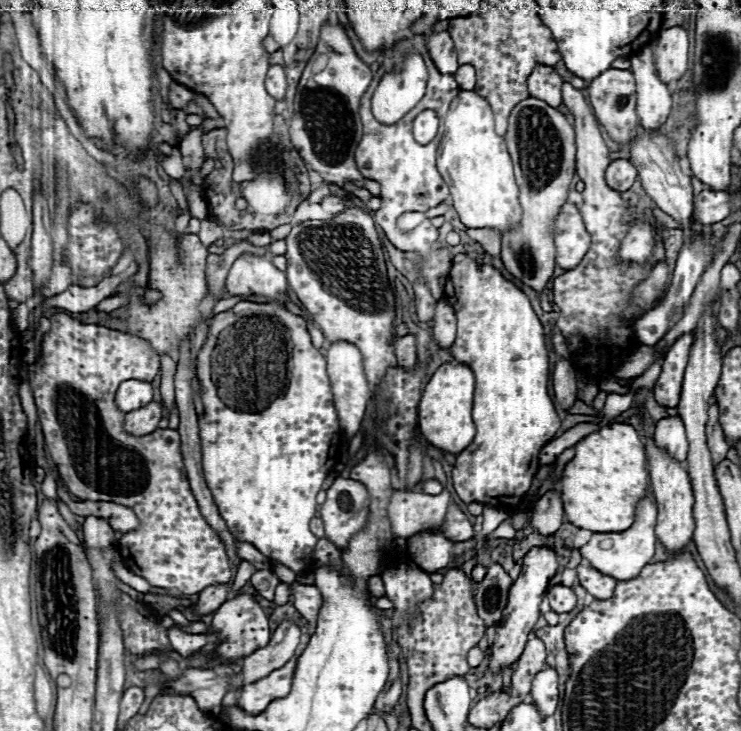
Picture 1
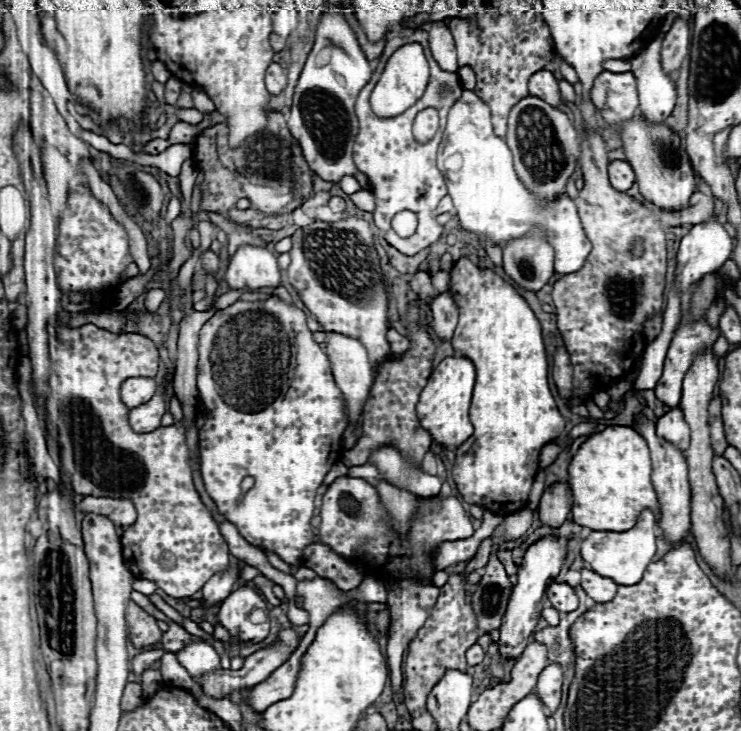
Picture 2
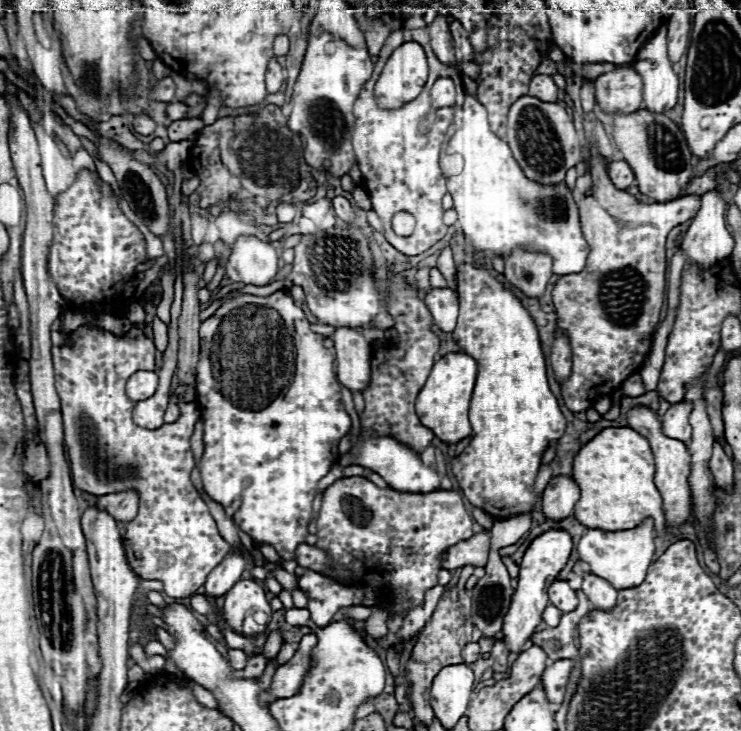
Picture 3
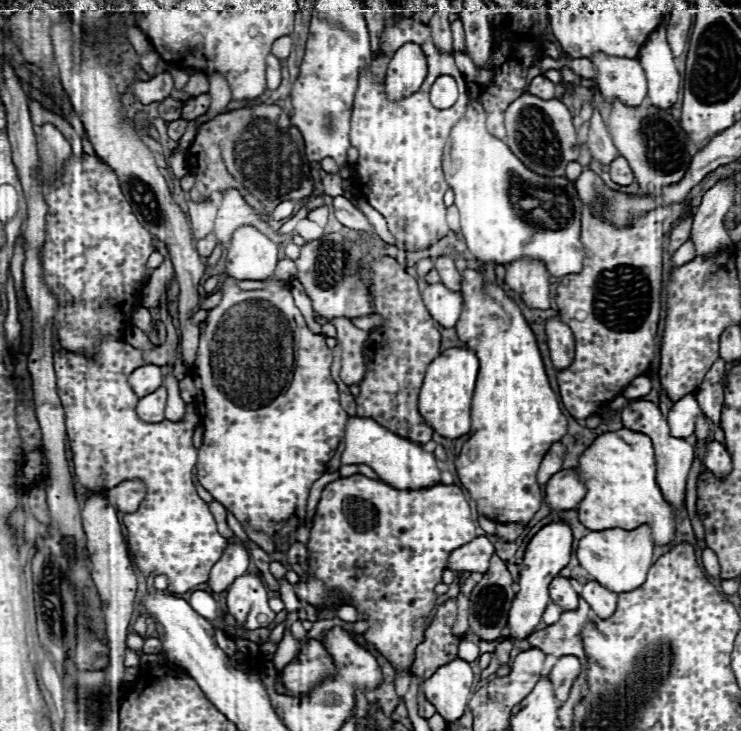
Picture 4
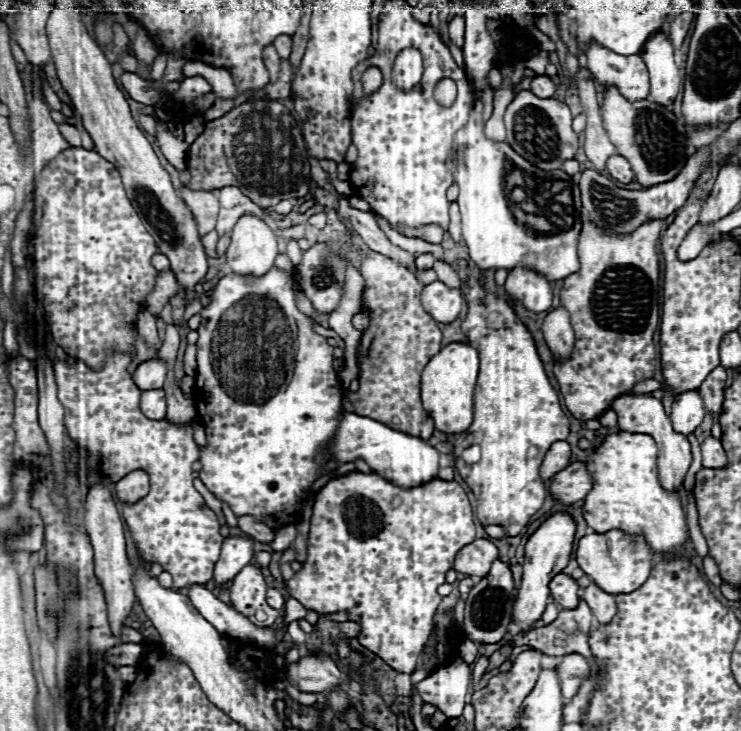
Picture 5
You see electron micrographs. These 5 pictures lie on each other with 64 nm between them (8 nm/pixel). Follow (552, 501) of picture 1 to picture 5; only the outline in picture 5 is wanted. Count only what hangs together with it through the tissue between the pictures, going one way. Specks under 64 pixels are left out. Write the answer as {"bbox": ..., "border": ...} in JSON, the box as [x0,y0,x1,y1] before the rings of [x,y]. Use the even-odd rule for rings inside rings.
{"bbox":[550,462,592,506],"border":[[[574,462],[574,464],[566,466],[564,470],[560,470],[554,476],[554,480],[550,484],[552,498],[564,506],[584,500],[590,490],[592,490],[592,478],[590,478],[584,462]]]}

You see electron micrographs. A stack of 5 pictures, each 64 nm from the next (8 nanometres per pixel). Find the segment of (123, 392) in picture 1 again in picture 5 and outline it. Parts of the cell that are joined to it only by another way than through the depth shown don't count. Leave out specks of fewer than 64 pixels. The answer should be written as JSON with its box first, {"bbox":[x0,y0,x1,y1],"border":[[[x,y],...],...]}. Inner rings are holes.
{"bbox":[132,360,166,390],"border":[[[146,360],[142,362],[136,372],[132,374],[134,384],[138,386],[138,390],[154,390],[154,388],[162,388],[166,378],[166,364],[162,360]]]}

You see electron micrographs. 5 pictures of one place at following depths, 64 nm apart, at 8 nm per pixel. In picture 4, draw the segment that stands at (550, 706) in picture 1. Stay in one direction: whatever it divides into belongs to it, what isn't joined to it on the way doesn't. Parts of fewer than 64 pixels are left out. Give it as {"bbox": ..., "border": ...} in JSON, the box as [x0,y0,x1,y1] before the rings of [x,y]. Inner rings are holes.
{"bbox":[548,656,582,702],"border":[[[562,656],[556,666],[552,668],[552,672],[548,674],[550,682],[552,682],[552,688],[554,688],[554,696],[564,702],[568,698],[568,692],[570,692],[570,686],[574,682],[574,678],[580,674],[582,670],[582,664],[578,662],[576,656]]]}

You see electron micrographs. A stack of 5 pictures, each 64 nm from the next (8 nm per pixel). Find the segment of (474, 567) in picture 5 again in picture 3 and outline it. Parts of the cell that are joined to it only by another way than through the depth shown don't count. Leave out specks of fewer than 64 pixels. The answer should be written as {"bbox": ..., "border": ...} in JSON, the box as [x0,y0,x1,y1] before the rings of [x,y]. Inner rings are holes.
{"bbox":[442,530,490,568],"border":[[[482,530],[474,534],[474,538],[468,538],[466,542],[458,542],[450,546],[442,556],[442,568],[462,568],[466,564],[472,566],[486,566],[490,550],[490,530]]]}

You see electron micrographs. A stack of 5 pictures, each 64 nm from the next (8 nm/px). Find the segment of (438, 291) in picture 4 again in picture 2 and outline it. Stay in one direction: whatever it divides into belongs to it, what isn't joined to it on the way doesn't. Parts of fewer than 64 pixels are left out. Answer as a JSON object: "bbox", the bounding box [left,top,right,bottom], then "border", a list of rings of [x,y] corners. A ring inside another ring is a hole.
{"bbox":[432,292,458,342],"border":[[[442,292],[438,294],[432,304],[432,330],[436,332],[436,336],[444,342],[450,342],[454,336],[454,328],[456,328],[456,320],[458,320],[458,308],[450,296],[450,292]]]}

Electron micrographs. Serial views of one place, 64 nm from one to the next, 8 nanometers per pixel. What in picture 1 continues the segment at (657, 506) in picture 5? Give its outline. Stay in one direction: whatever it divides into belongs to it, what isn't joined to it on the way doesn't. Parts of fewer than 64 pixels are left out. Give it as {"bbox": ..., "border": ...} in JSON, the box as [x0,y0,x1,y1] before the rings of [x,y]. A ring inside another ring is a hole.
{"bbox":[562,424,648,532],"border":[[[610,424],[596,432],[590,432],[576,444],[576,456],[566,464],[562,476],[562,504],[566,518],[572,526],[590,532],[624,532],[634,522],[636,502],[646,496],[648,470],[646,452],[640,434],[628,424]]]}

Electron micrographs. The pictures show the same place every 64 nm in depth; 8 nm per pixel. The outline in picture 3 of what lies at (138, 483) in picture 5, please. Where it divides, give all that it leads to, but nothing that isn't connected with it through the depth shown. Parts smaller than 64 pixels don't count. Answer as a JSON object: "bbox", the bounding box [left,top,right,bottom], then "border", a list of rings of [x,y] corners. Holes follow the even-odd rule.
{"bbox":[88,490,138,522],"border":[[[134,490],[106,494],[106,496],[88,500],[88,506],[106,510],[110,516],[114,516],[116,522],[130,522],[136,518],[136,512],[138,512],[138,494]]]}

